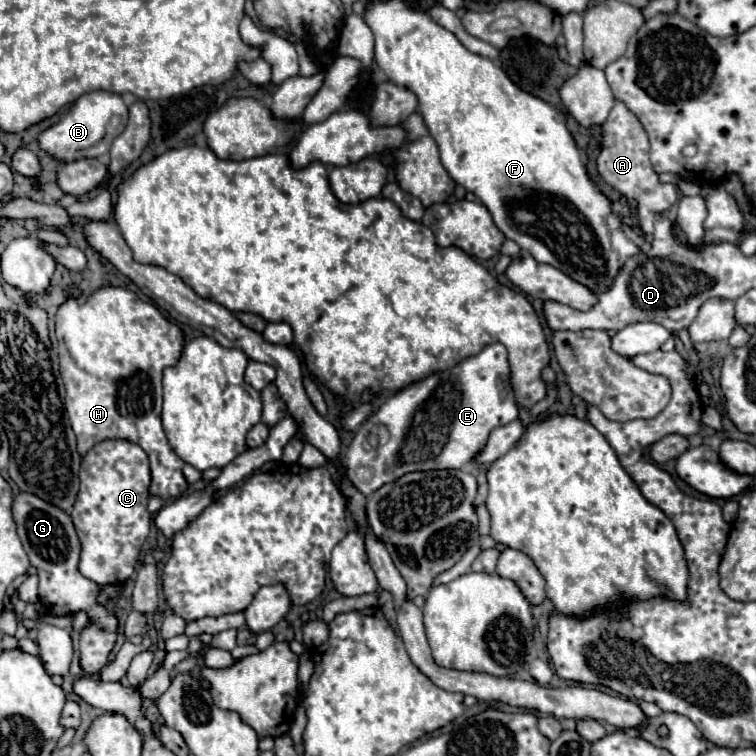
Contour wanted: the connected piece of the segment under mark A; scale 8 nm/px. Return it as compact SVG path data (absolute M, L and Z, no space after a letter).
M616 101L612 107L606 123L602 125L602 153L598 155L598 171L604 177L608 185L612 185L616 191L626 195L636 203L636 215L640 221L640 229L650 235L654 231L654 215L670 209L678 201L678 189L670 183L660 183L658 173L654 173L650 159L648 159L648 135L636 115L628 111L628 107L622 101Z

